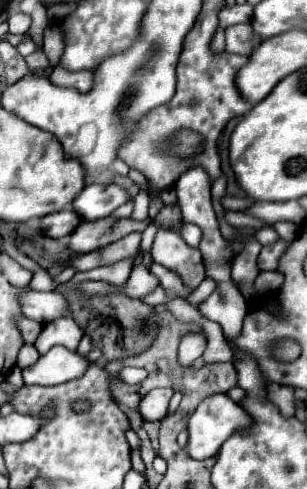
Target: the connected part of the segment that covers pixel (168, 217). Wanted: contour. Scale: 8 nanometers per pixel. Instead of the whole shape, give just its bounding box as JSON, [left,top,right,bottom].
[156,206,182,228]

